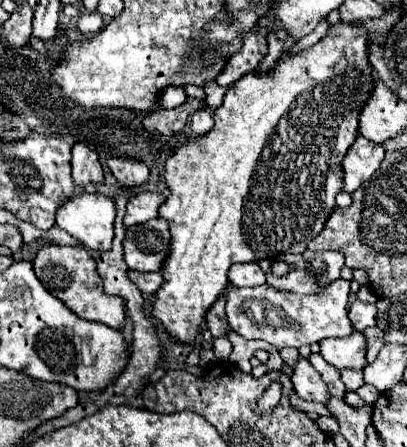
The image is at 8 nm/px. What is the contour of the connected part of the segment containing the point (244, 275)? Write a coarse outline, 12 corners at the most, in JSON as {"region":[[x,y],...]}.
{"region":[[235,264],[229,282],[235,288],[261,286],[263,270],[253,264]]}

